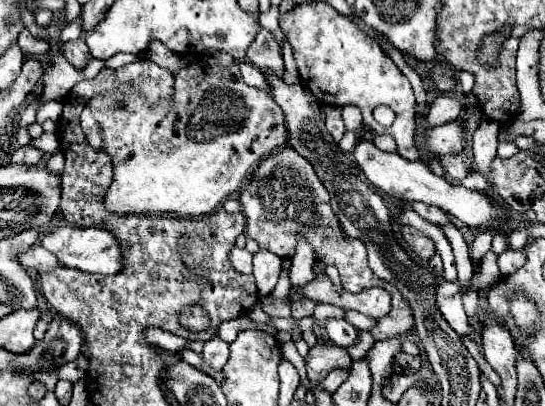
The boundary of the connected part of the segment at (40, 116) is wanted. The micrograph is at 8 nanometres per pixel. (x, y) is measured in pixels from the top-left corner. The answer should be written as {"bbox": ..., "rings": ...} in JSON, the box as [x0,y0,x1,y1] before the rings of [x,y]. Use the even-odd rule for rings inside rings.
{"bbox":[36,101,63,123],"rings":[[[44,101],[44,105],[37,111],[36,122],[44,123],[47,119],[52,119],[55,122],[61,117],[63,103],[58,101]]]}

